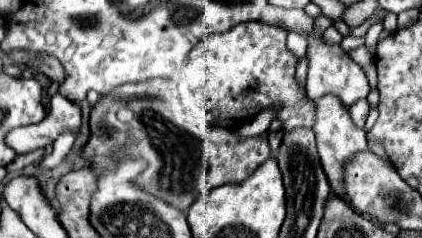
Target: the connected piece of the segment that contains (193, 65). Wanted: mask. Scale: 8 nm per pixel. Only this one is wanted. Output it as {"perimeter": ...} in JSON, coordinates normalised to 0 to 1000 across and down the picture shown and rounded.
{"perimeter":[[[590,88],[590,97],[566,97],[557,113],[547,113],[533,139],[509,139],[509,147],[491,147],[448,231],[443,231],[443,315],[453,324],[453,340],[462,349],[462,366],[505,433],[524,433],[524,466],[505,466],[519,475],[509,483],[509,500],[528,525],[543,534],[562,534],[585,500],[562,500],[566,483],[585,475],[585,458],[642,458],[652,441],[661,441],[656,458],[656,500],[671,517],[671,550],[690,550],[699,534],[742,534],[746,525],[746,441],[727,416],[723,374],[704,349],[699,332],[699,290],[704,290],[704,239],[680,206],[675,189],[675,122],[661,122],[656,105],[642,97],[609,97],[609,88]]]}

